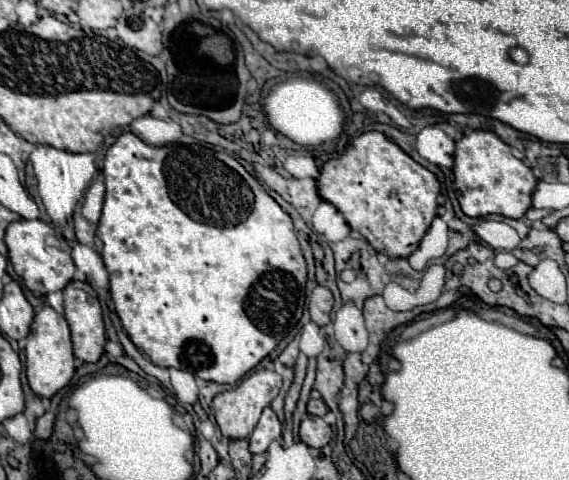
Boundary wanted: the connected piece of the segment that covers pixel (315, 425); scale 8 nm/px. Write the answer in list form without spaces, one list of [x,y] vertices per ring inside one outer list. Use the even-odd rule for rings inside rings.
[[[305,417],[301,421],[301,427],[299,427],[299,437],[305,445],[309,447],[315,447],[315,449],[321,449],[325,447],[329,441],[331,441],[331,427],[321,419],[321,417]]]

